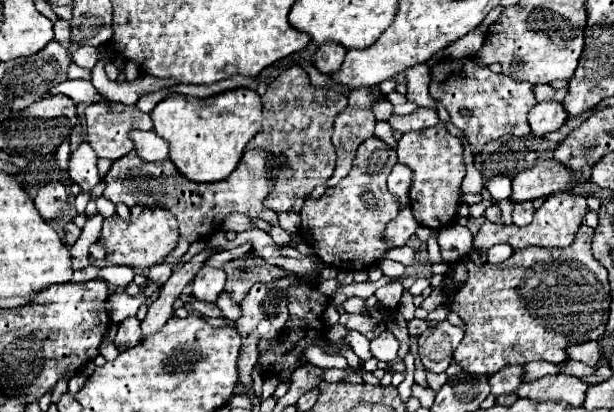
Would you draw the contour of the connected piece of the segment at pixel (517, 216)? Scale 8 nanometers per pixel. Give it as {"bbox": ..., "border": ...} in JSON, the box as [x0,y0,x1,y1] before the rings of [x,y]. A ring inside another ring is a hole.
{"bbox":[512,202,534,226],"border":[[[522,202],[522,204],[514,204],[514,210],[512,210],[512,222],[516,226],[526,226],[532,222],[532,214],[534,214],[534,208],[530,202]]]}

